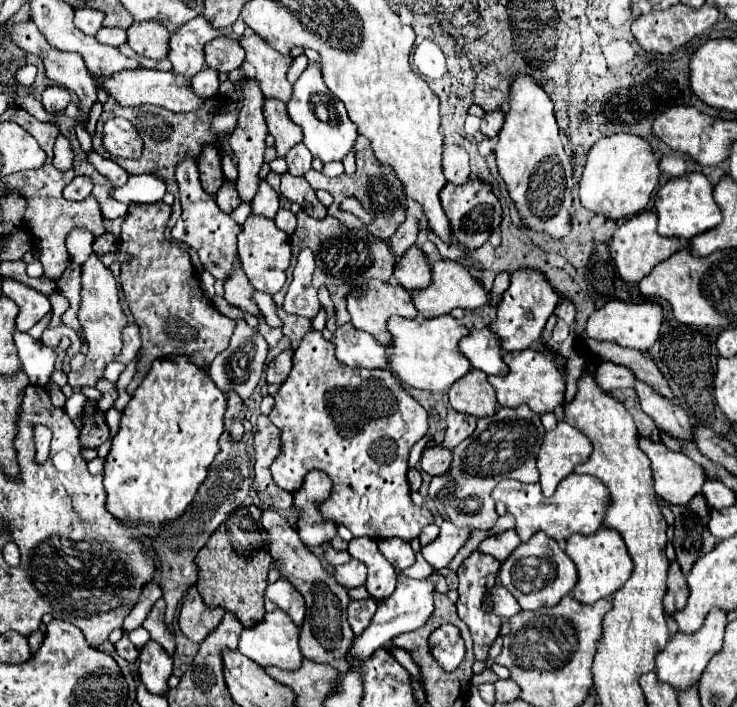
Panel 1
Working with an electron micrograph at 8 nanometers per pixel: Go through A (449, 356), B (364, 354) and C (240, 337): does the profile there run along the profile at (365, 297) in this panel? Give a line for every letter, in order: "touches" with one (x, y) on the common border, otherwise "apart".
A: touches (399, 316)
B: touches (370, 333)
C: apart

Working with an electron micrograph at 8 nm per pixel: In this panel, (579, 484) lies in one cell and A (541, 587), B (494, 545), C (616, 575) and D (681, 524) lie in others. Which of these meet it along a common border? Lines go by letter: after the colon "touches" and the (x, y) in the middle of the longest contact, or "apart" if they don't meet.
A: touches (545, 534)
B: touches (518, 535)
C: touches (582, 534)
D: apart

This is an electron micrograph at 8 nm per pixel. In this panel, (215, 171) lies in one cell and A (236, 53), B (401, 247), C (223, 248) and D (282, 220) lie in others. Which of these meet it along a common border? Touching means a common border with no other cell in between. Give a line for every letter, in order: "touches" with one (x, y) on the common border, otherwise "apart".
A: apart
B: apart
C: touches (201, 183)
D: apart

